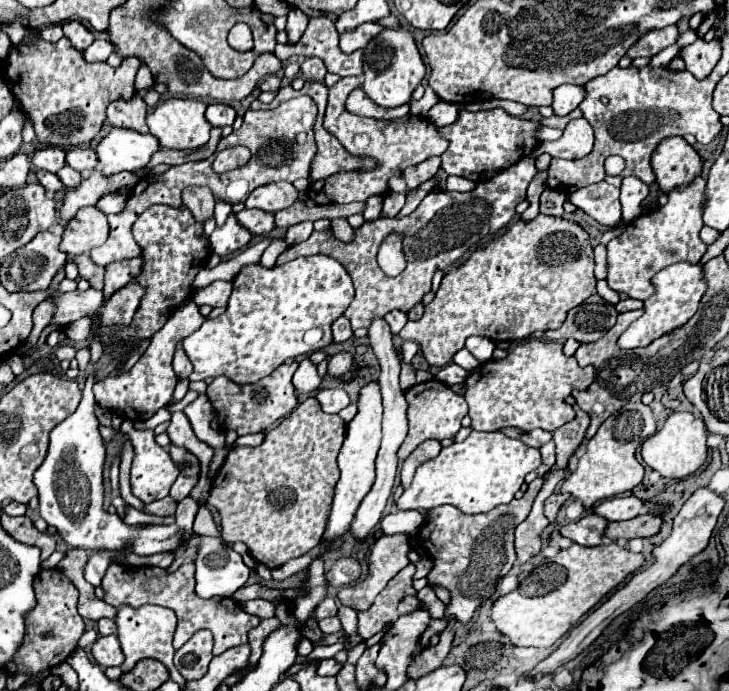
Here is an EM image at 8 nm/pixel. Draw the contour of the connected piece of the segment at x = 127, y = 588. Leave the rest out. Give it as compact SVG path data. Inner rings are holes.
M112 563L108 573L102 579L102 589L106 591L104 601L122 607L142 607L146 603L168 607L178 617L178 629L174 633L174 649L180 649L198 629L208 629L214 635L214 655L224 653L230 647L244 645L248 641L248 631L260 623L260 617L250 615L242 609L240 603L230 599L230 607L224 605L224 599L200 599L194 591L194 567L180 565L176 571L168 571L162 567L126 567L120 563Z

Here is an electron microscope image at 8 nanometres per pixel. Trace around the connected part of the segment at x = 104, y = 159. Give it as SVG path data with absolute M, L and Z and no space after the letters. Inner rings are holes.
M112 129L96 147L98 153L98 163L104 175L114 175L118 171L140 171L148 165L152 155L160 149L160 143L154 135L138 133L132 129Z

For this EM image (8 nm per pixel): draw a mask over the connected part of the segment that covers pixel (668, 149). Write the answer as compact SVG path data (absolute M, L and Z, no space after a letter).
M682 137L664 139L652 155L652 169L662 195L668 195L672 187L692 183L696 175L702 175L702 157Z

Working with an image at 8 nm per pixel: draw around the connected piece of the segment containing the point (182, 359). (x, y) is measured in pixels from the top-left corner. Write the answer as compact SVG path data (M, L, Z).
M180 349L180 351L176 351L176 355L174 355L174 371L176 371L176 375L178 377L188 377L190 373L192 373L192 361L184 355L184 351Z

